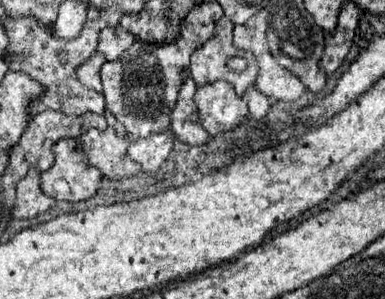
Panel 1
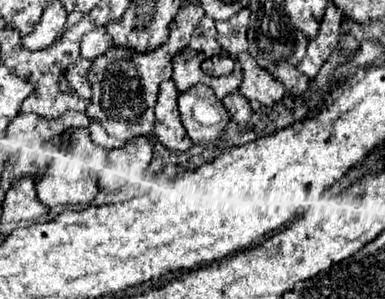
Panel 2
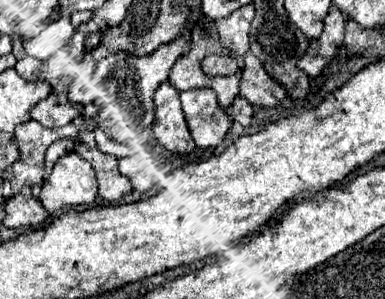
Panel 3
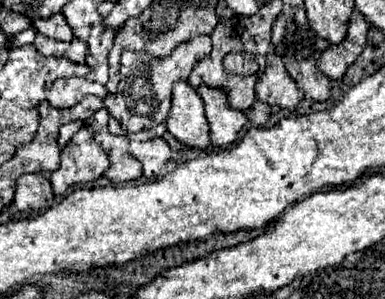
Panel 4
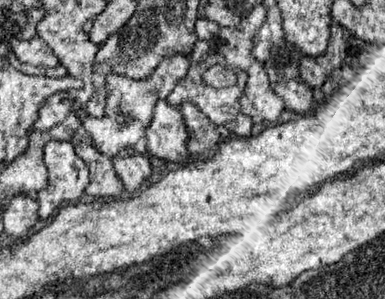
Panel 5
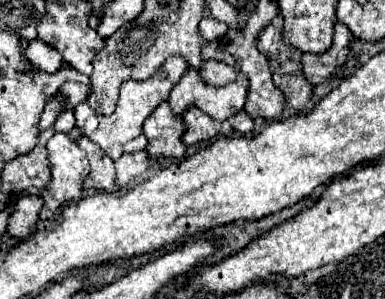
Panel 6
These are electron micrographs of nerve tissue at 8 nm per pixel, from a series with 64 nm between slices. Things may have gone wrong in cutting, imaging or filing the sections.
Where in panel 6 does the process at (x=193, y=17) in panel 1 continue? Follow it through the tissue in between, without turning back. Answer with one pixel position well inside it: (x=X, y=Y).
(x=137, y=100)

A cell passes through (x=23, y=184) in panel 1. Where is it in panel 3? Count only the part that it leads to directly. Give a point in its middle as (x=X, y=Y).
(x=20, y=212)

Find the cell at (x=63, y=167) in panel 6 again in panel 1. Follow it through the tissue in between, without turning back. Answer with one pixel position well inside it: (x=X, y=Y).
(x=72, y=179)

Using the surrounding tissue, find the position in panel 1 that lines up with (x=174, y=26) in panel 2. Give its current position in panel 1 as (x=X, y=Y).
(x=193, y=26)

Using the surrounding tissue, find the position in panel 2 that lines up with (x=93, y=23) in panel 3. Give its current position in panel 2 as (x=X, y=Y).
(x=91, y=26)

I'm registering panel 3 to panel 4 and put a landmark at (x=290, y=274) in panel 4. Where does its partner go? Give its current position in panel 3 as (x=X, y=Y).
(x=278, y=277)

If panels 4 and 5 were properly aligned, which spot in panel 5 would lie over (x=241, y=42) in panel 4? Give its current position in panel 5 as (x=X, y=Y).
(x=221, y=53)

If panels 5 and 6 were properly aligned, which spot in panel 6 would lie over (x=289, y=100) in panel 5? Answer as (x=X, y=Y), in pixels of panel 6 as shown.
(x=291, y=97)

